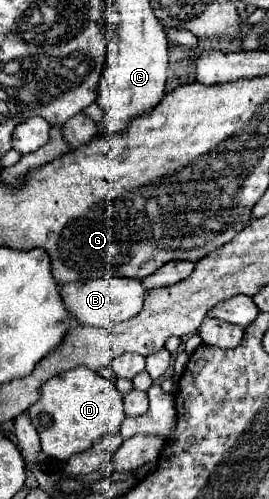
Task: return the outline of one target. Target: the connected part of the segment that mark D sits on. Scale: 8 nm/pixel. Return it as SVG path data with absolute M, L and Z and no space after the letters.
M76 366L60 376L54 376L42 386L40 400L28 410L32 422L40 420L42 414L50 416L50 424L42 426L38 424L36 430L40 434L42 452L50 458L66 462L72 454L88 450L92 444L96 444L100 438L108 434L118 434L120 424L126 418L122 410L122 394L120 390L106 380L104 376L92 372L90 368Z

